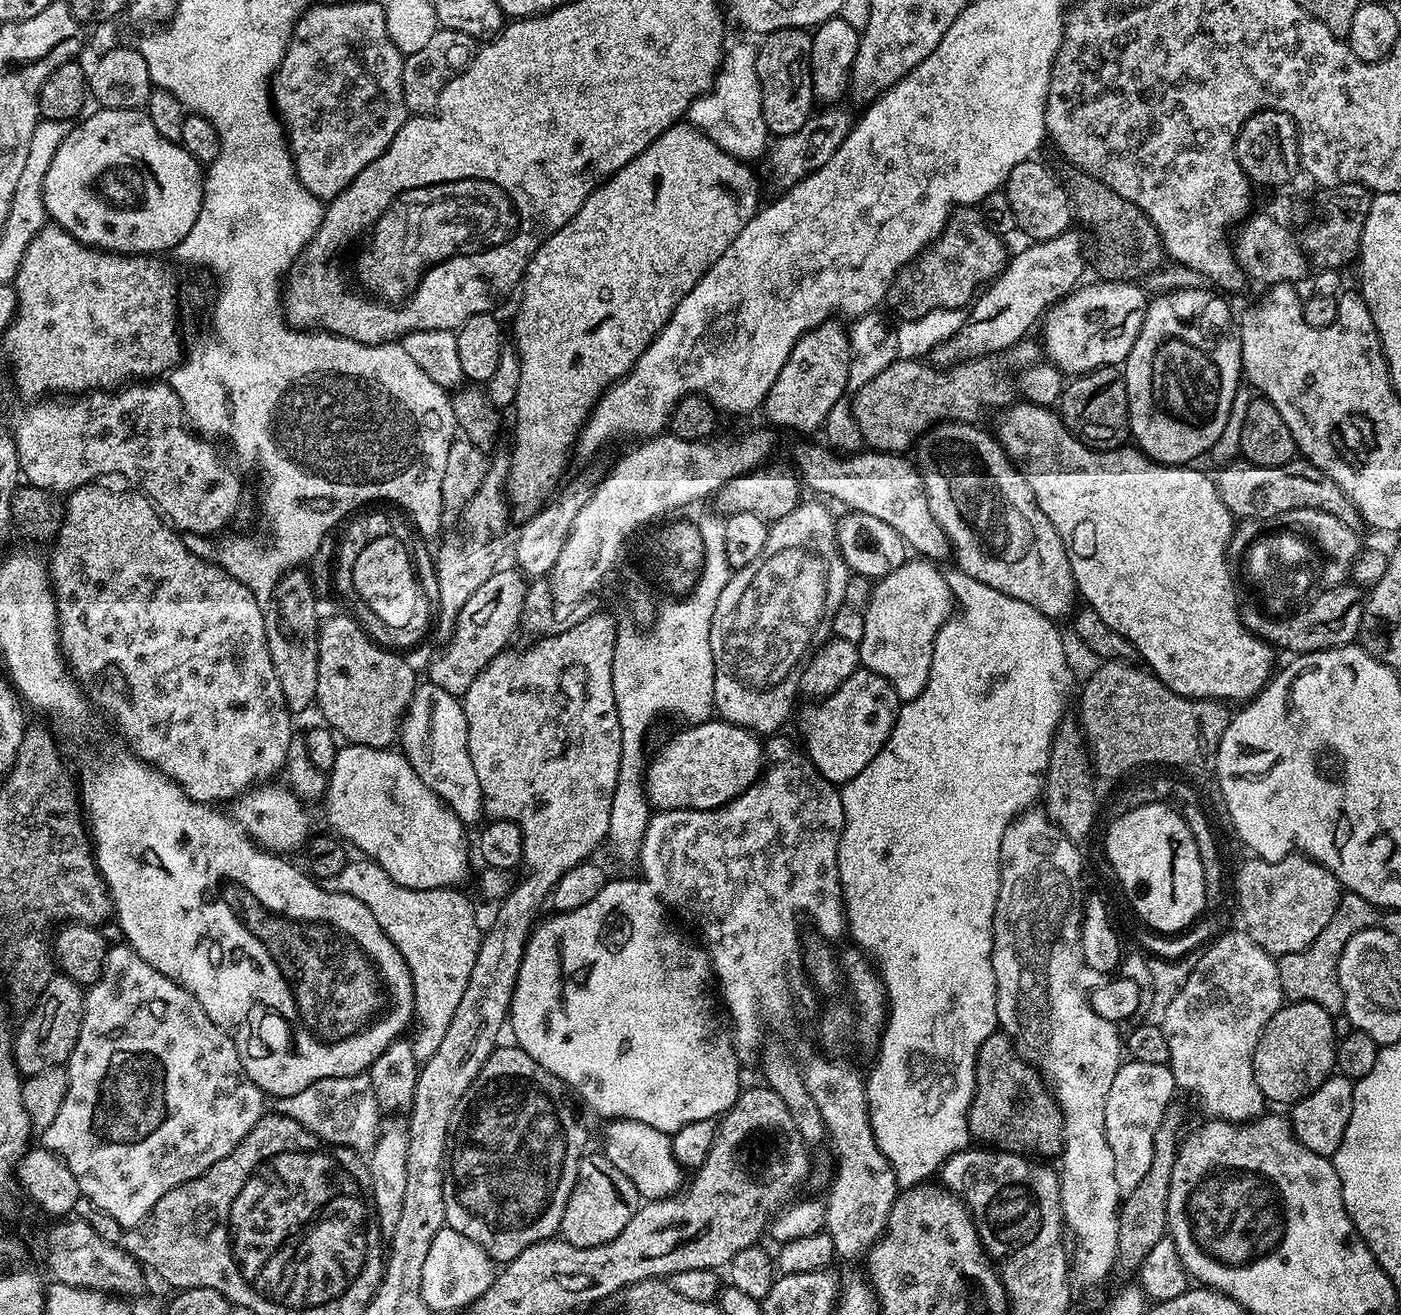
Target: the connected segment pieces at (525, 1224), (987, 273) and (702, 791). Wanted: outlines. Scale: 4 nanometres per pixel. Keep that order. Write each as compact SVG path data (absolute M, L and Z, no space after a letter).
M498 1046L486 1058L478 1078L462 1094L452 1115L444 1169L444 1222L466 1234L497 1265L518 1258L522 1250L559 1233L566 1202L574 1190L581 1156L588 1136L568 1101L563 1080L546 1070L519 1046Z
M977 207L956 208L949 216L945 235L933 240L916 259L911 260L896 275L894 282L890 282L890 290L886 297L887 307L892 307L893 314L900 316L901 321L917 320L939 308L967 309L981 289L991 284L1008 265L1010 252L1004 249L1004 244L1005 241L986 226Z
M713 718L704 721L703 724L694 724L685 727L685 732L680 732L656 757L651 757L650 763L646 768L646 775L644 776L644 791L647 795L649 805L653 809L661 812L669 812L670 810L682 810L683 808L693 808L694 810L702 810L705 812L707 808L720 808L723 804L729 804L734 798L738 798L744 793L745 790L752 785L755 780L760 779L760 773L764 771L766 767L766 761L764 759L764 745L761 737L755 732L751 732L749 728L743 728L737 724L728 724L726 721L719 718Z

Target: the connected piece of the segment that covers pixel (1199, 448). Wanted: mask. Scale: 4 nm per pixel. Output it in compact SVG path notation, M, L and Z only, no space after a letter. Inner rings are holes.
M1182 286L1177 292L1168 292L1151 301L1148 312L1142 322L1142 330L1130 350L1130 354L1124 360L1122 371L1126 390L1128 391L1128 426L1130 436L1138 445L1145 456L1159 460L1162 464L1187 465L1196 462L1200 455L1208 454L1217 442L1218 436L1222 434L1222 428L1231 412L1231 404L1234 402L1235 392L1242 388L1242 365L1240 360L1222 360L1220 364L1212 354L1212 348L1204 348L1200 352L1192 350L1192 364L1198 364L1206 370L1206 376L1210 378L1212 386L1220 386L1220 380L1224 380L1222 398L1220 400L1192 400L1192 376L1186 372L1172 372L1164 384L1172 384L1174 396L1184 400L1184 412L1178 414L1172 408L1166 408L1164 400L1152 400L1150 398L1150 360L1158 360L1162 346L1166 344L1168 336L1178 334L1184 336L1184 346L1192 348L1192 328L1184 322L1192 322L1192 286ZM1156 348L1156 352L1154 352ZM1241 380L1241 382L1240 382ZM1137 440L1137 441L1136 441Z

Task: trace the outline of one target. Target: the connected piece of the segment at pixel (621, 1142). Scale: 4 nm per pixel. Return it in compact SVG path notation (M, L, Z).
M609 1119L604 1128L604 1148L602 1154L610 1162L614 1162L617 1170L622 1170L630 1182L634 1182L634 1190L645 1201L664 1200L680 1191L686 1180L685 1169L680 1167L674 1158L671 1135L662 1130L654 1130L654 1126L646 1126L646 1122L633 1120Z

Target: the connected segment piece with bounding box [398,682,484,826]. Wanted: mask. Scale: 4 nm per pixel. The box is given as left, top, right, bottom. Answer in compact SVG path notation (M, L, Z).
M417 683L408 710L400 721L398 744L414 774L418 774L418 778L422 778L422 782L426 782L426 786L430 786L430 790L440 796L464 825L481 823L484 816L484 795L482 786L478 786L474 762L470 762L466 714L463 703L457 697L433 684Z

